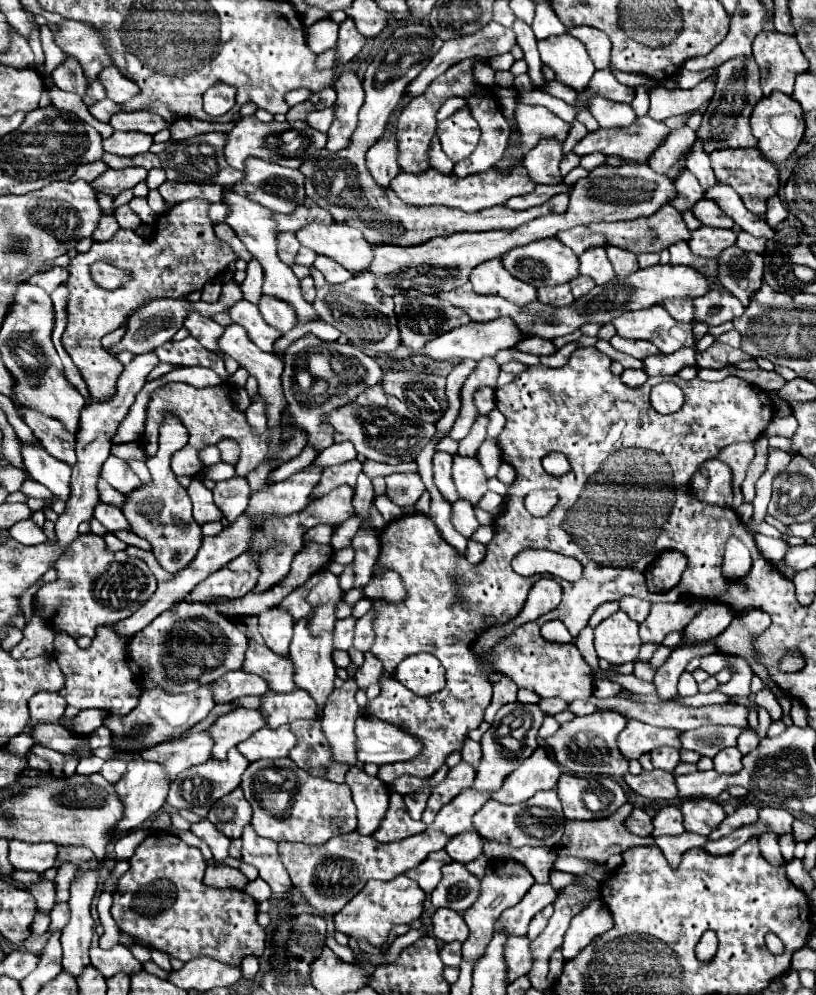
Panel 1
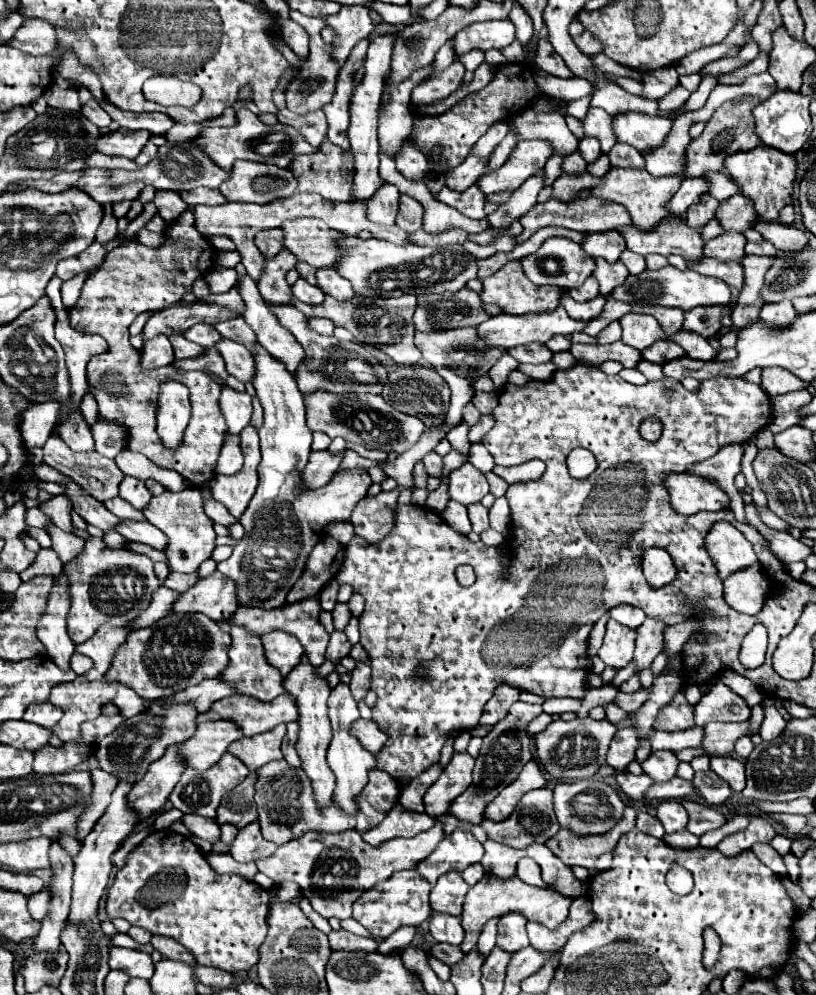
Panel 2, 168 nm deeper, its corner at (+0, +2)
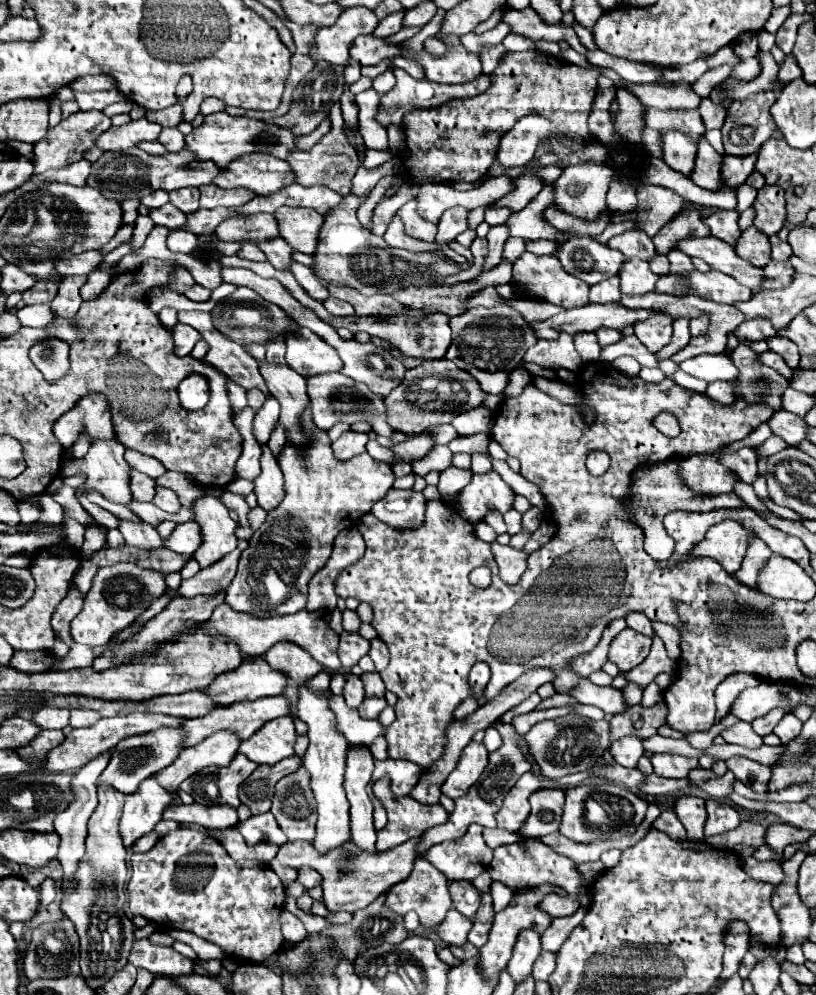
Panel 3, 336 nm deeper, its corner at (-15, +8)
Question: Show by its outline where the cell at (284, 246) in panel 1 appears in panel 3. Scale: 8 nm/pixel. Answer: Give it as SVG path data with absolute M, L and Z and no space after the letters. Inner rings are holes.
M258 215L252 219L226 219L216 227L216 237L218 241L264 243L280 237L280 229L274 215Z

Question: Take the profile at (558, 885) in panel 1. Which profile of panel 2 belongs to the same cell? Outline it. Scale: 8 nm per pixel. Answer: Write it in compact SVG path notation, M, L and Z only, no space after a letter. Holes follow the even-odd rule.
M485 875L475 887L469 889L469 893L465 897L465 903L463 903L461 923L463 923L463 929L465 929L465 939L461 943L461 949L463 949L463 953L469 953L477 945L481 927L497 915L521 913L521 915L527 917L527 921L539 921L539 923L543 923L551 929L557 929L563 923L563 919L567 917L569 905L571 905L571 899L559 895L557 891L553 891L549 887L533 887L533 885L523 883L519 877L503 881L503 879Z

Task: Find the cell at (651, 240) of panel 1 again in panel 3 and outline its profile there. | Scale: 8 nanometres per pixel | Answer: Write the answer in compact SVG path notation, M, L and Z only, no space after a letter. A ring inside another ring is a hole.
M714 235L680 239L676 243L676 249L686 253L688 257L700 257L712 269L734 277L738 283L742 283L742 285L746 285L750 289L758 289L760 287L762 271L758 267L752 267L748 261L740 259L734 253L732 245L724 243L722 239L714 239Z

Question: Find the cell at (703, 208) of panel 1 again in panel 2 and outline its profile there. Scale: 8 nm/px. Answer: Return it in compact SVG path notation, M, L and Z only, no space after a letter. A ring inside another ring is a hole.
M739 193L719 205L717 219L721 221L723 229L727 229L727 231L731 229L737 233L745 233L747 229L751 229L759 221L753 201L745 195L739 195Z

